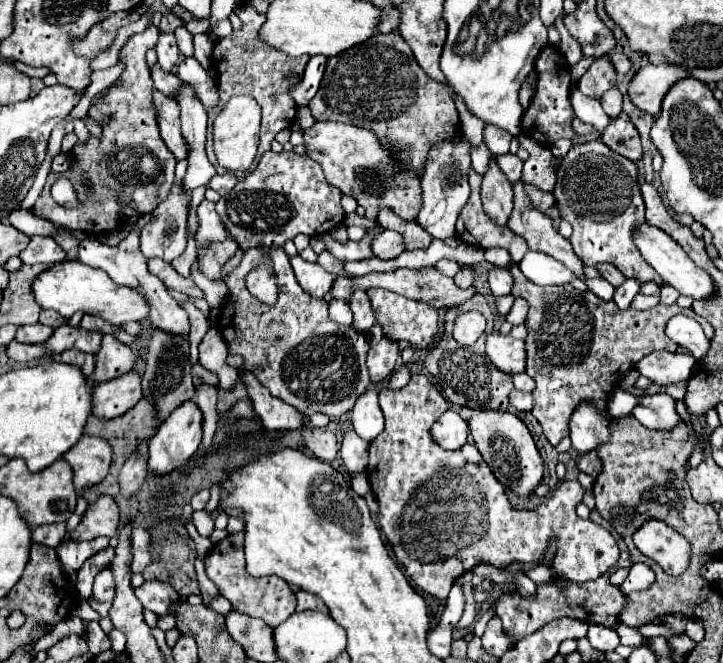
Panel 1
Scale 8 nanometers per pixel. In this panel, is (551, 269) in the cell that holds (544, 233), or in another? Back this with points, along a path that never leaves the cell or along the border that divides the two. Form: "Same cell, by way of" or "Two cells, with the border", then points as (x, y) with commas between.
Two cells, with the border (529, 250), (543, 252), (548, 256), (552, 256), (552, 258), (565, 264), (570, 270), (573, 270), (574, 274), (577, 274), (579, 278)

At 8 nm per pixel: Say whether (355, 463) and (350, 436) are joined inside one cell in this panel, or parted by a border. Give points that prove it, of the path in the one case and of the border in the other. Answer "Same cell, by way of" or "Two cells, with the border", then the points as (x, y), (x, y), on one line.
Same cell, by way of (350, 450)

